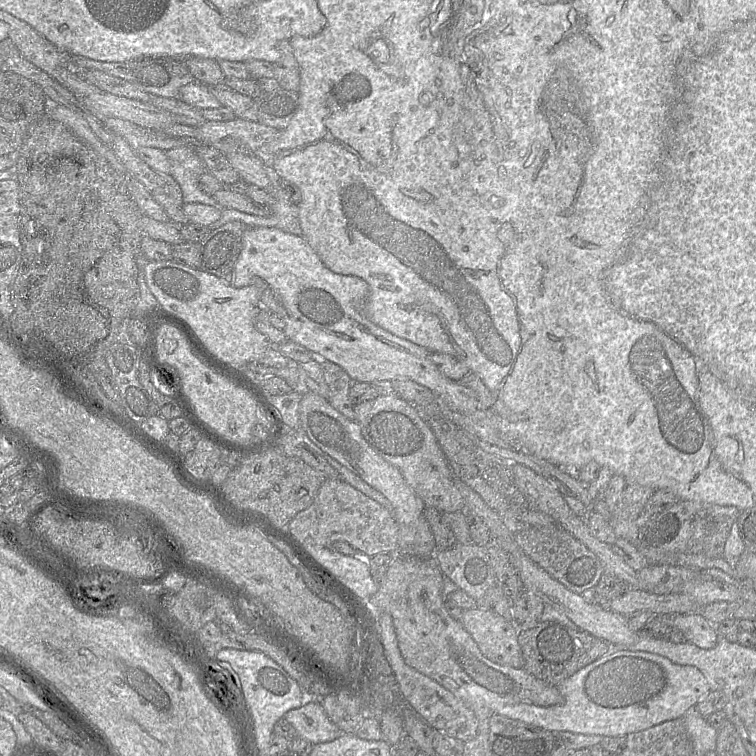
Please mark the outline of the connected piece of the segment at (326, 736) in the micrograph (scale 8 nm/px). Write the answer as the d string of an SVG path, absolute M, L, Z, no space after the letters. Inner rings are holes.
M320 700L288 710L283 717L296 729L298 737L313 744L332 741L345 733L329 719Z

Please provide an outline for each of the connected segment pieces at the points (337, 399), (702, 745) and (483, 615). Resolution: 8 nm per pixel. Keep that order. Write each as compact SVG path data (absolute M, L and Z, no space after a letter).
M325 361L320 364L328 385L328 401L334 409L349 420L355 420L354 406L349 398L353 380L339 365Z
M695 706L690 707L682 717L695 753L704 755L715 751L718 730L707 722Z
M477 606L473 609L464 610L459 621L472 636L481 653L489 660L514 668L524 667L524 659L518 643L519 629L512 620L507 620L496 613Z

